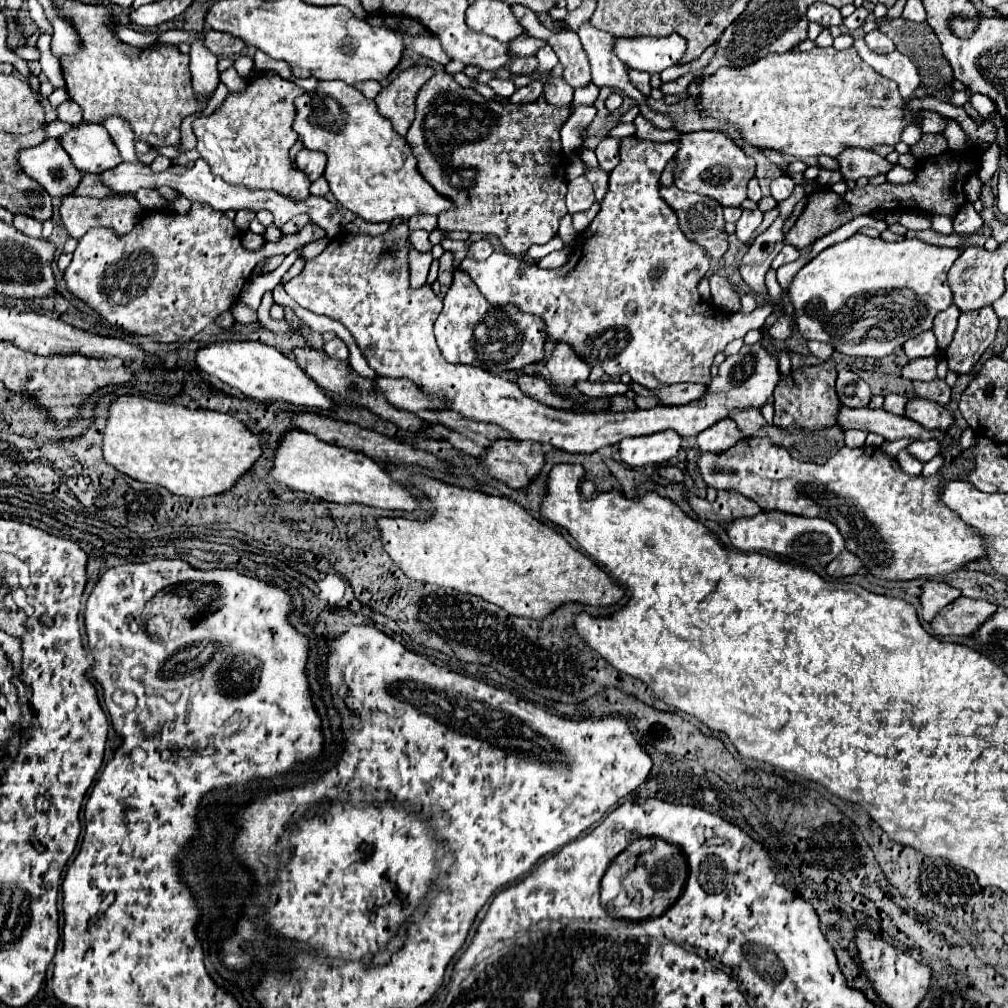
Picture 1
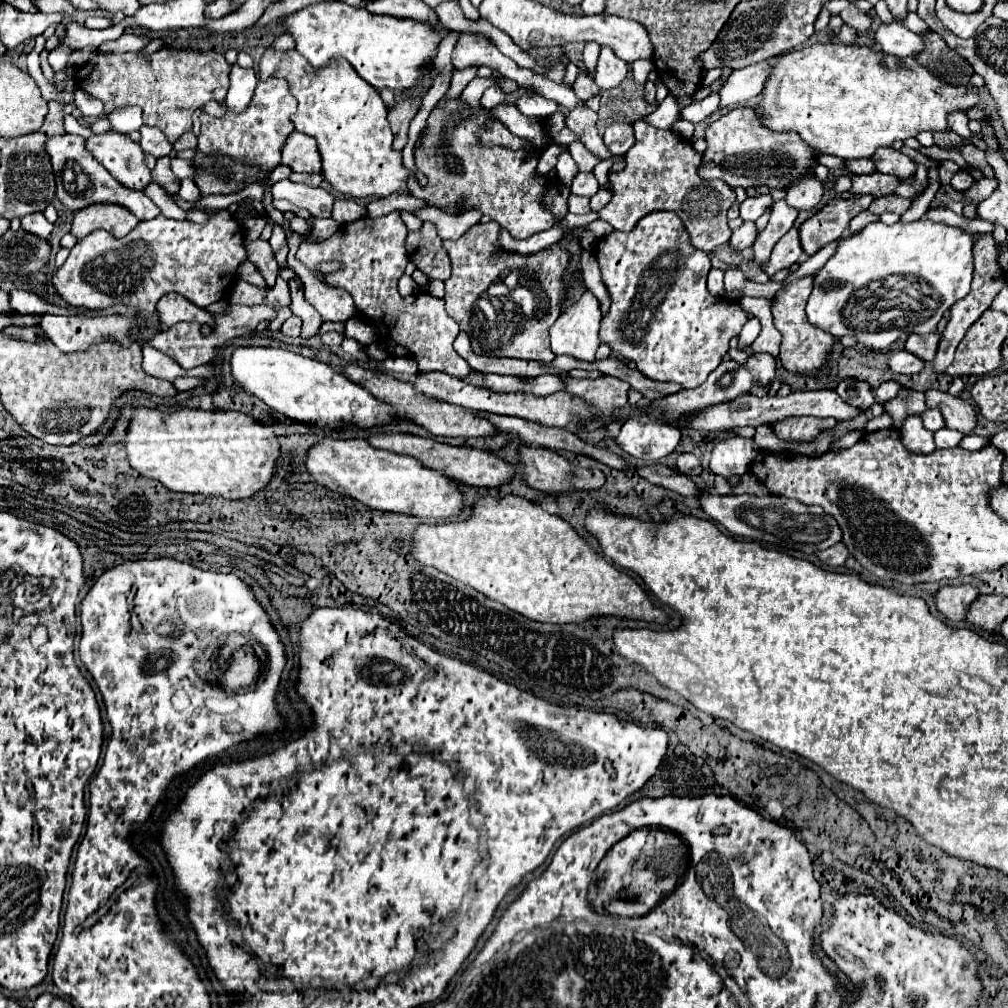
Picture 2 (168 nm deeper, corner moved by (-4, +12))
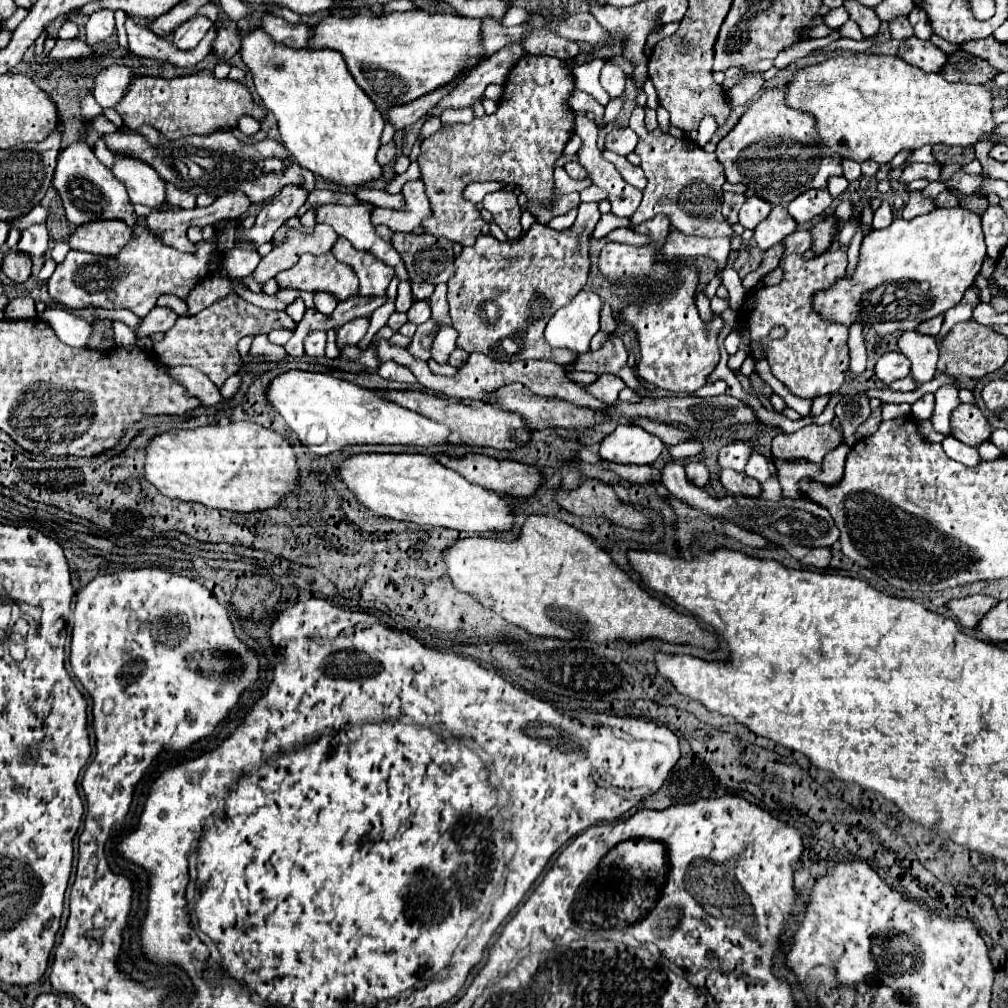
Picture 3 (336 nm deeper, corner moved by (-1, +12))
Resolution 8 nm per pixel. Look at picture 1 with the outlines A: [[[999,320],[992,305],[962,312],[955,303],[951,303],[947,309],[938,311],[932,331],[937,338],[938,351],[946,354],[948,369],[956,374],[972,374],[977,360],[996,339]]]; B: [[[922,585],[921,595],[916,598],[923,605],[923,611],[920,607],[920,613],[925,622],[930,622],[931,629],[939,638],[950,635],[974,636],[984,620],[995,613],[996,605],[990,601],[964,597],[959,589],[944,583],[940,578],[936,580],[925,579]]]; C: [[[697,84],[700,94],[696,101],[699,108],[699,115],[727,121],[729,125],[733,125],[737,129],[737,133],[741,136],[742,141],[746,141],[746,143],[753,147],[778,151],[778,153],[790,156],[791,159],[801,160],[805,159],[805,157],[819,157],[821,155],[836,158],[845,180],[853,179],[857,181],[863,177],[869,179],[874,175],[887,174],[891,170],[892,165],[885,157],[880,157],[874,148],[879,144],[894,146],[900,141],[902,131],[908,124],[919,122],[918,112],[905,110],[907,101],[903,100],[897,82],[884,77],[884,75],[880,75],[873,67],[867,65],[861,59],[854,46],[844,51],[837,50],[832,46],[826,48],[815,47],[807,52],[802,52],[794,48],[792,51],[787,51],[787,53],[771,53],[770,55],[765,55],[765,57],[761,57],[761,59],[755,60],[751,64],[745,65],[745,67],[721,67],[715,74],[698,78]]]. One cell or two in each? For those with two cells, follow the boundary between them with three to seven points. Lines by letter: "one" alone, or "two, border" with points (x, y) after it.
A: two, border (961, 311), (951, 342), (945, 351), (946, 353)
B: two, border (961, 594), (943, 606), (932, 617), (931, 621)
C: two, border (873, 150), (867, 150), (858, 146), (846, 146), (835, 157)

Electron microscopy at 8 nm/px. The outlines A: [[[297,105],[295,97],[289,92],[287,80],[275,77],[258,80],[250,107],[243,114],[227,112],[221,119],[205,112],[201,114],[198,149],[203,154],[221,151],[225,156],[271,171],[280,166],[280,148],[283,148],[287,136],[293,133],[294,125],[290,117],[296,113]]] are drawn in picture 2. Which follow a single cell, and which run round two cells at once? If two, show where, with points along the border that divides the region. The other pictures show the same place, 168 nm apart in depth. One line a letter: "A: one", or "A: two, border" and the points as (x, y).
A: one

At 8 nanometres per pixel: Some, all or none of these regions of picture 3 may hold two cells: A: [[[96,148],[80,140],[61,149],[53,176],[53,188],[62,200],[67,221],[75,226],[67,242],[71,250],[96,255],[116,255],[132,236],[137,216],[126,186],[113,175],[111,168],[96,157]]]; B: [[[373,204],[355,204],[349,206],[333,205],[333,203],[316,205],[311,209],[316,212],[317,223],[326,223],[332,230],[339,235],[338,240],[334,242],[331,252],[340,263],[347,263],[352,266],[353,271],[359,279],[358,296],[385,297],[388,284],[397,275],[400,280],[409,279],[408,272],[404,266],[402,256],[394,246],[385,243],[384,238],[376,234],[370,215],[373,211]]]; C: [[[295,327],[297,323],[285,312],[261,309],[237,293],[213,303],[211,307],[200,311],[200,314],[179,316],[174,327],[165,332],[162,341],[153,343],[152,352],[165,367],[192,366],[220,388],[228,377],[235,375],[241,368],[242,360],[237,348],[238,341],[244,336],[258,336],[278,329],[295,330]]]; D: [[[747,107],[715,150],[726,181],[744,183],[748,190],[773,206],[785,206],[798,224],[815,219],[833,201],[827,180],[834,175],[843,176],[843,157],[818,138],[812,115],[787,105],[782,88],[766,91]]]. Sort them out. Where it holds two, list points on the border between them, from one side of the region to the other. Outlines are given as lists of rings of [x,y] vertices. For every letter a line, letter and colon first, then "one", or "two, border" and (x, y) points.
A: two, border (75, 226), (96, 219), (118, 218), (130, 228)
B: two, border (339, 236), (342, 235), (357, 249), (367, 249), (381, 261), (387, 263), (395, 274)
C: one
D: two, border (826, 188), (809, 189), (798, 194), (785, 206)

